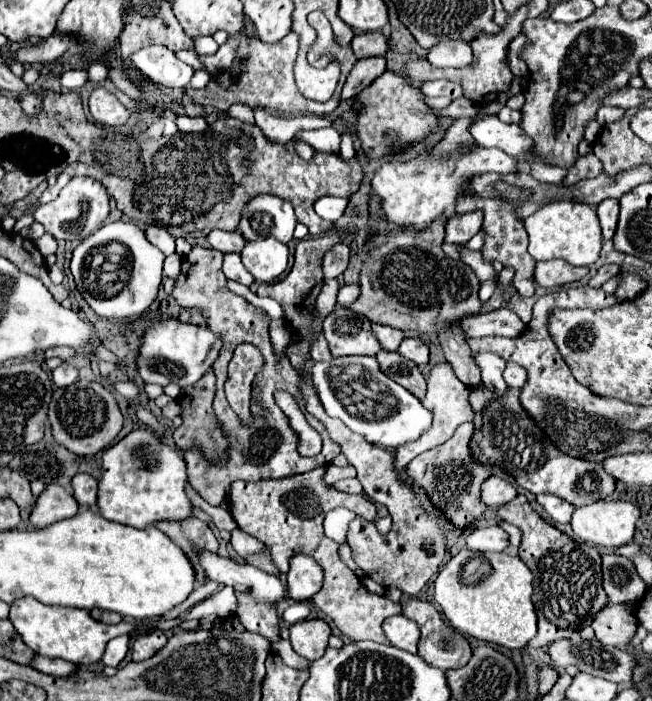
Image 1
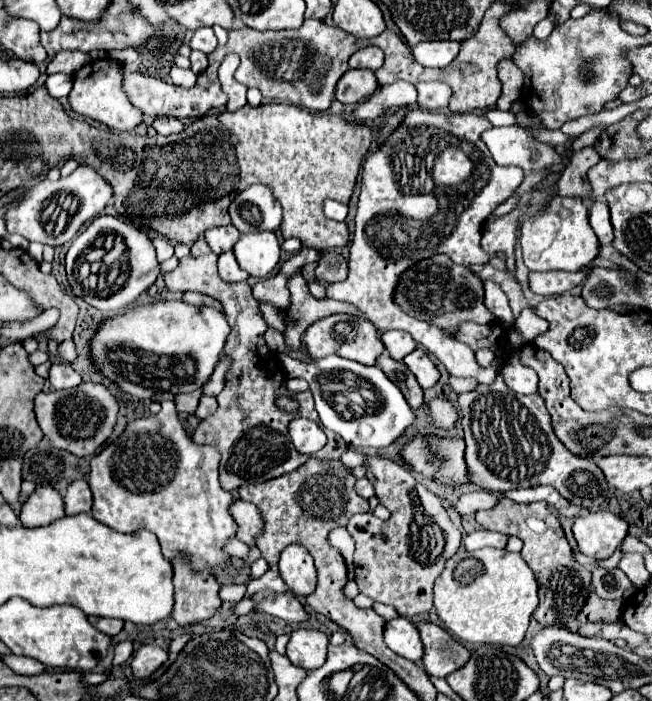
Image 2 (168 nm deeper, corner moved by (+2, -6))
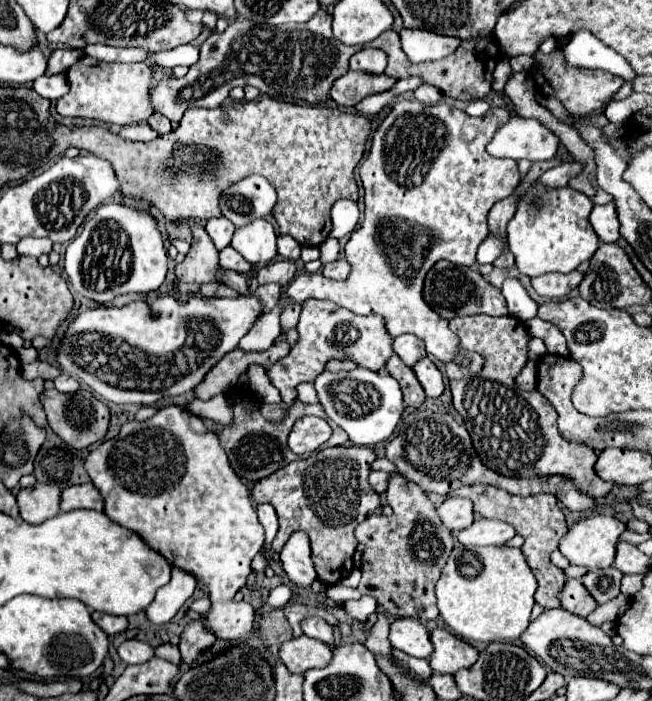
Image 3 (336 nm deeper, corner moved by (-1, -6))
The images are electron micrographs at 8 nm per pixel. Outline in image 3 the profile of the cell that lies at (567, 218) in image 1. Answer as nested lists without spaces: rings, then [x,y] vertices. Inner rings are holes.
[[[530,187],[520,197],[516,215],[508,223],[508,249],[516,259],[516,269],[532,279],[550,271],[570,273],[580,263],[588,261],[600,245],[598,235],[588,221],[592,207],[594,203],[584,193],[572,187]]]

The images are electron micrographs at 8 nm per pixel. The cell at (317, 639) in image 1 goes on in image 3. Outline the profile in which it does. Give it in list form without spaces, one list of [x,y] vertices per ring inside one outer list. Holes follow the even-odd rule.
[[[300,635],[282,643],[278,657],[290,673],[304,673],[308,669],[326,667],[332,659],[332,649],[324,647],[324,643],[320,643],[318,639],[308,639],[306,635]]]

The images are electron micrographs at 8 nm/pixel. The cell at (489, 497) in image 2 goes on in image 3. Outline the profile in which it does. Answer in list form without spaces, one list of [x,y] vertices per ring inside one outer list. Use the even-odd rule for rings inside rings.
[[[452,497],[446,499],[438,509],[438,517],[442,519],[444,527],[450,531],[462,531],[472,525],[474,521],[474,511],[470,499],[464,497]]]

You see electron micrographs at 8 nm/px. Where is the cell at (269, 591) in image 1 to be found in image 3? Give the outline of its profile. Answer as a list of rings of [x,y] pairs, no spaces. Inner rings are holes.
[[[308,617],[306,621],[302,621],[302,629],[304,629],[304,635],[324,641],[328,647],[334,647],[334,631],[324,619]]]

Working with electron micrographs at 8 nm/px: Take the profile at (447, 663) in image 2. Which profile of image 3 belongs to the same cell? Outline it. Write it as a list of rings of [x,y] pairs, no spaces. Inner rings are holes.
[[[436,629],[430,633],[430,639],[434,643],[434,653],[430,657],[430,667],[436,673],[450,673],[464,667],[472,667],[478,659],[478,649],[470,643],[458,639],[456,635],[448,633],[446,629]]]

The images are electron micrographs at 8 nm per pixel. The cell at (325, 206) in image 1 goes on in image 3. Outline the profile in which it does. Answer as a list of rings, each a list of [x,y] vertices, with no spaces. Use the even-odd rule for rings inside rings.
[[[340,199],[332,207],[332,231],[330,231],[330,235],[336,239],[346,237],[348,233],[354,231],[358,219],[360,219],[358,203],[350,201],[350,199]]]

